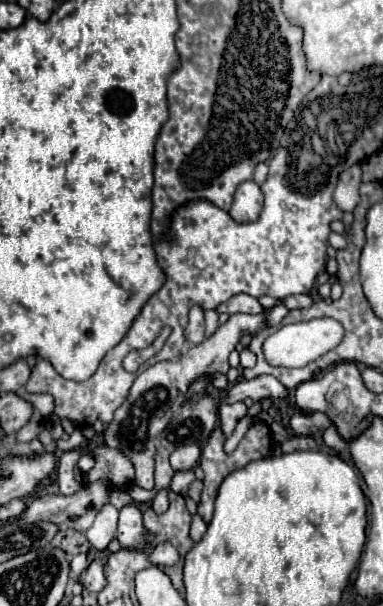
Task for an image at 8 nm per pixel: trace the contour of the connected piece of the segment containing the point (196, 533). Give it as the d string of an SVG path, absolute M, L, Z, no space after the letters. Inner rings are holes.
M198 513L192 515L192 527L190 527L190 537L192 537L192 541L198 543L198 541L202 539L204 531L206 531L206 523L202 521L202 517L200 517Z

